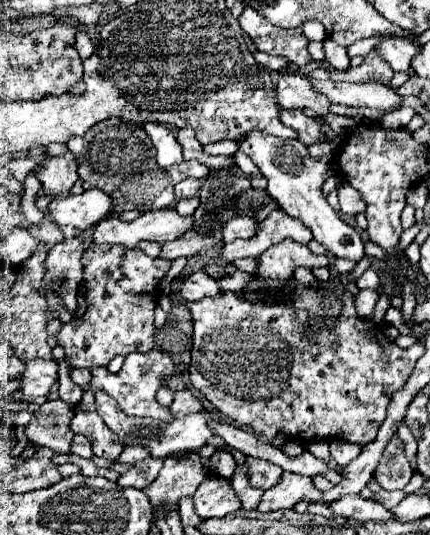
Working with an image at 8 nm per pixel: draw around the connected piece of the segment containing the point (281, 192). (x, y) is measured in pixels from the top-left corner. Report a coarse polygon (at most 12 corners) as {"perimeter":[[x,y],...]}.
{"perimeter":[[300,141],[238,143],[268,193],[338,257],[360,261],[360,231],[328,205],[330,157]]}

